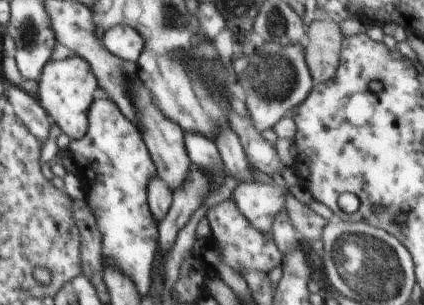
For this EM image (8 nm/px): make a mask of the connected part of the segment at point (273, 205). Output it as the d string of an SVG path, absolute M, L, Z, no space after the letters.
M294 167L286 168L279 185L242 181L233 189L232 199L256 229L264 233L270 232L275 217L285 208L285 193L298 181Z

